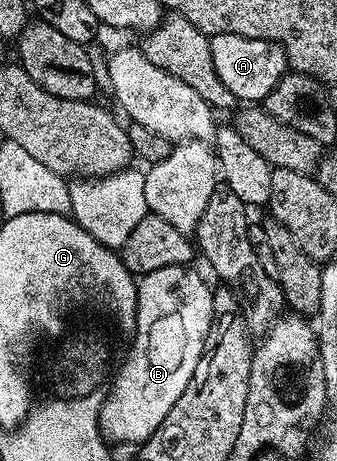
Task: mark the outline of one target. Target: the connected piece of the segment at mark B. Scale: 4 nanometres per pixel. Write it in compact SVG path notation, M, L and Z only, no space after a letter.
M192 266L168 267L167 269L155 269L155 273L147 273L140 276L137 285L137 317L135 320L135 328L137 332L133 335L133 344L129 347L129 352L125 355L125 360L121 363L121 368L112 376L111 382L108 384L109 396L106 394L101 400L101 411L97 415L97 427L102 431L108 442L113 443L133 443L132 445L140 445L151 437L151 433L155 433L155 429L159 429L159 425L163 421L163 417L167 417L167 413L171 413L171 405L175 405L175 401L179 401L179 397L183 397L183 389L187 389L187 385L191 381L191 377L195 373L195 365L199 365L199 357L205 352L205 339L209 336L209 330L213 327L215 318L213 313L213 291L211 287L205 284L205 279L197 271L192 271Z

